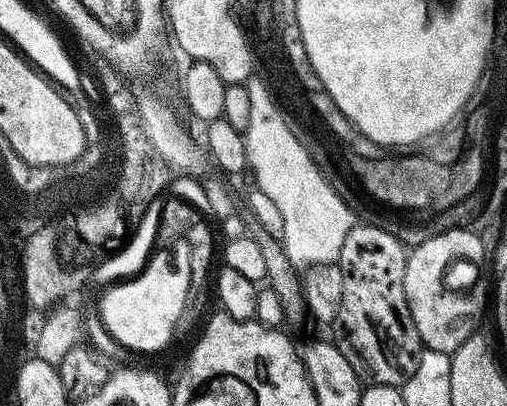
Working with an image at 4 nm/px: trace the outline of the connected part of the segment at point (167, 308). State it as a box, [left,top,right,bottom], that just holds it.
[100,237,189,354]

